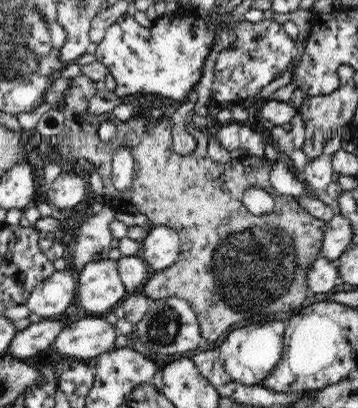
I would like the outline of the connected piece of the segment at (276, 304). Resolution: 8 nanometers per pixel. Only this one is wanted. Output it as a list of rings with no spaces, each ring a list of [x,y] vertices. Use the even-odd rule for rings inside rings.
[[[85,74],[72,78],[72,85],[63,91],[65,126],[64,131],[56,136],[56,146],[63,157],[72,158],[84,166],[96,166],[105,185],[104,201],[114,211],[142,213],[150,227],[166,226],[178,232],[182,249],[178,259],[169,268],[156,271],[143,285],[141,292],[153,301],[166,297],[185,299],[197,315],[201,337],[212,342],[224,337],[234,323],[240,323],[244,319],[242,313],[250,311],[252,315],[252,311],[260,311],[262,315],[272,315],[300,307],[306,297],[311,295],[308,293],[306,274],[320,256],[327,221],[310,215],[306,208],[300,206],[297,198],[275,191],[269,180],[274,162],[263,153],[250,156],[244,162],[216,162],[206,152],[208,136],[204,134],[203,128],[198,130],[196,149],[190,155],[180,155],[173,150],[170,118],[162,116],[155,119],[136,113],[130,119],[121,121],[112,111],[90,113],[90,102],[97,91],[96,81]],[[76,117],[84,117],[84,121],[78,122]],[[106,119],[116,121],[117,134],[109,142],[100,144],[96,129]],[[120,148],[128,148],[135,161],[133,184],[123,192],[114,188],[112,183],[113,155]],[[250,186],[265,188],[274,198],[275,209],[272,213],[256,216],[243,205],[243,193]]]

